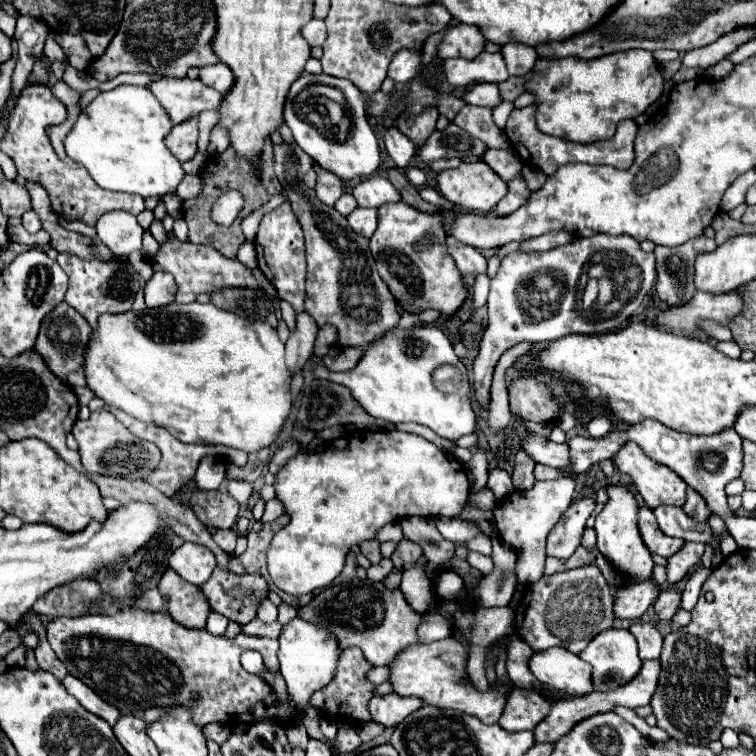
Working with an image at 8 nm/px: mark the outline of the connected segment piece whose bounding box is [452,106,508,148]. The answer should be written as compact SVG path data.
M464 106L452 122L464 128L474 138L490 144L490 148L504 148L504 144L508 144L508 140L504 138L506 134L492 122L492 108Z

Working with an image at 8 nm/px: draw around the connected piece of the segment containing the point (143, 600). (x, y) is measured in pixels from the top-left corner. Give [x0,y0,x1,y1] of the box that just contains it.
[134,588,166,612]

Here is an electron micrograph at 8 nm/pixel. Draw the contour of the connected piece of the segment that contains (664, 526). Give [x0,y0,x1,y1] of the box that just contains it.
[654,506,722,568]

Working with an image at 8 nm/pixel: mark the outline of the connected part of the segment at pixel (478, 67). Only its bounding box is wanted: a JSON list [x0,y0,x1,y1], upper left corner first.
[444,52,510,88]

